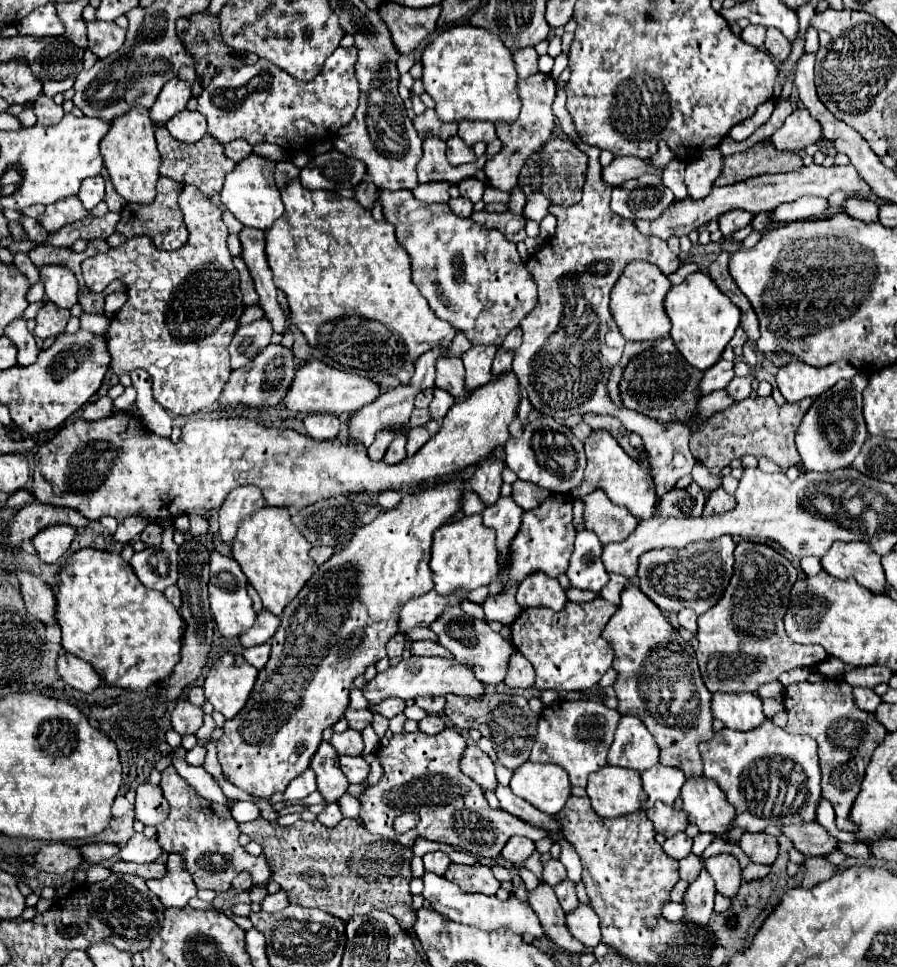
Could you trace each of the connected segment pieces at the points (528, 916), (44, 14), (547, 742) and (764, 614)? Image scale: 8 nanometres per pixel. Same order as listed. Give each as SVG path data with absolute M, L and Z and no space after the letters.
M426 871L422 879L424 879L424 891L422 891L424 899L432 903L434 911L438 911L440 915L444 915L444 917L448 917L456 923L472 925L472 927L478 927L478 929L484 929L484 931L508 929L508 931L514 931L514 933L520 933L520 935L530 933L536 939L546 937L544 929L542 929L542 923L536 917L536 911L530 907L530 903L522 901L514 893L506 901L500 901L496 895L488 897L488 895L482 895L482 893L464 893L454 883L450 883L448 879L444 879L440 875L434 875L430 871Z
M54 3L42 5L16 23L20 35L64 35L64 25L60 23Z
M590 693L578 701L556 701L544 707L540 715L530 761L560 765L570 775L570 783L574 787L586 787L588 775L606 765L606 755L614 741L614 731L620 717L620 711L606 707L598 693Z
M740 541L734 551L734 575L724 597L698 617L698 667L708 691L754 693L758 685L774 681L794 667L822 663L828 653L820 645L794 643L784 631L790 589L798 579L796 567L766 543Z

